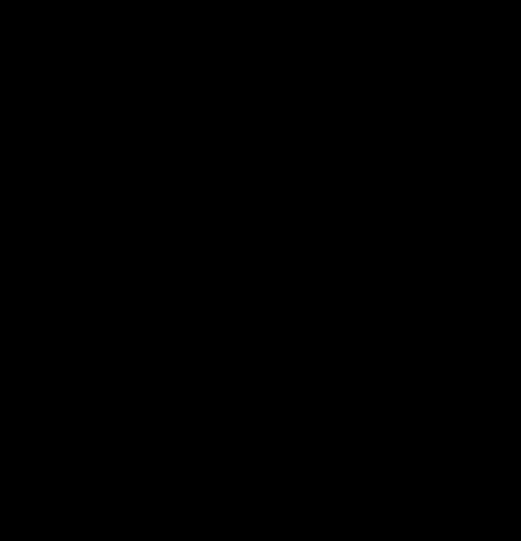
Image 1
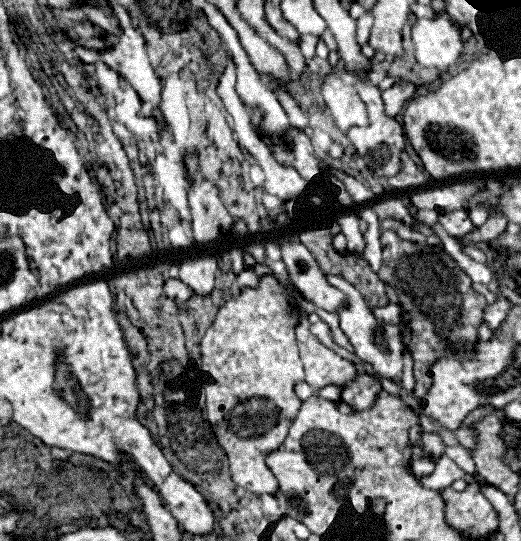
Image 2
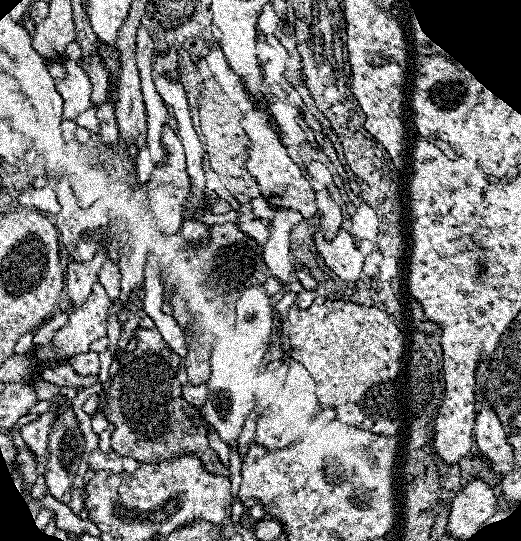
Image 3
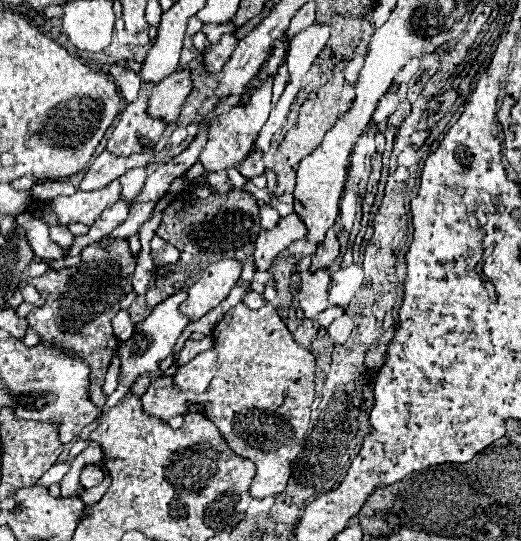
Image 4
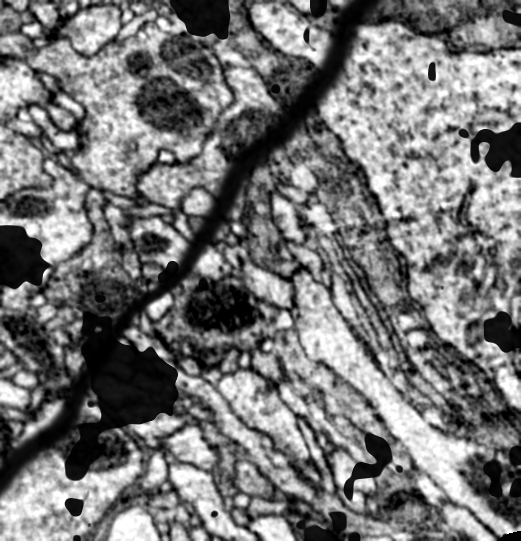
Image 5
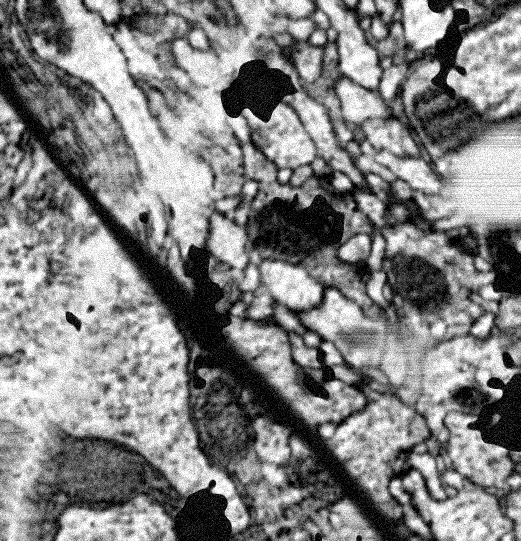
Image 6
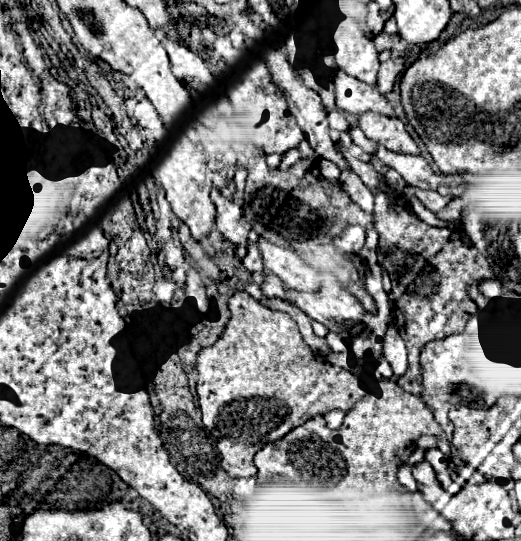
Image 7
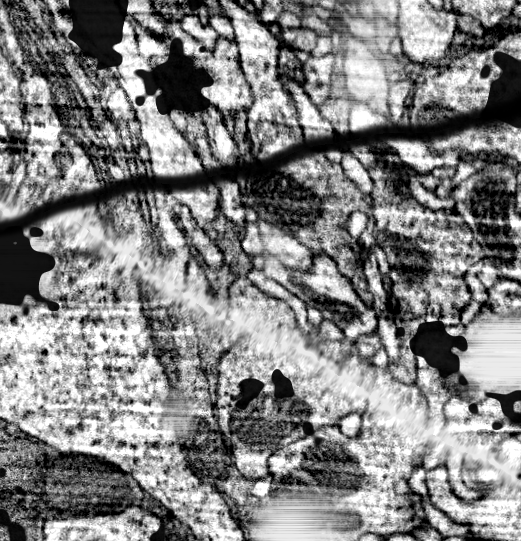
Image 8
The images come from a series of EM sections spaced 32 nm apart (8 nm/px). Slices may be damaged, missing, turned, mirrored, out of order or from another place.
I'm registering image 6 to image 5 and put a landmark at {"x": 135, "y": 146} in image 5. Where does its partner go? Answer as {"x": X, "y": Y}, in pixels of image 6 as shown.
{"x": 354, "y": 444}

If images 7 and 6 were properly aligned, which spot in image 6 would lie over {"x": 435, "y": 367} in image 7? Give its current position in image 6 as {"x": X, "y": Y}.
{"x": 434, "y": 371}

